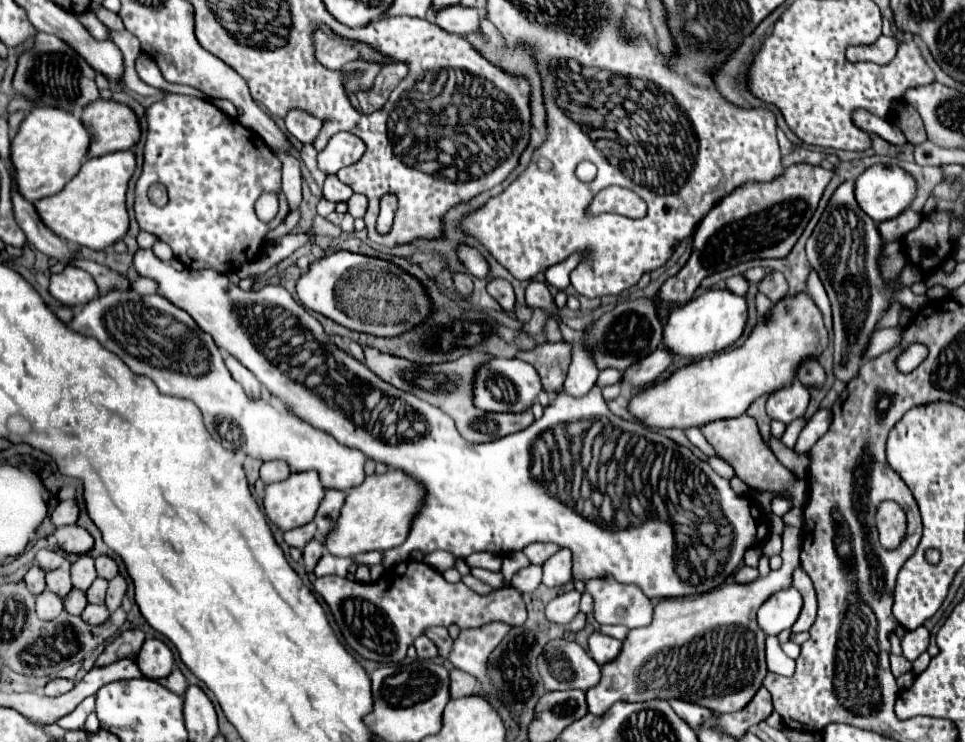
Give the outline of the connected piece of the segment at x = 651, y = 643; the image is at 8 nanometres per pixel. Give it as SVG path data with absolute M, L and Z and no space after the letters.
M786 526L782 542L782 566L766 578L750 584L732 582L686 598L662 598L654 608L652 624L630 630L618 658L602 666L600 684L586 692L588 710L600 716L618 700L648 702L656 698L680 698L720 714L742 710L768 672L764 658L766 636L756 624L756 610L774 592L792 586L792 574L800 564L800 530Z

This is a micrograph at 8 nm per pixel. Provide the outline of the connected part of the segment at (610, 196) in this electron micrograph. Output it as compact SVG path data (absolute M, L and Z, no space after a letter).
M610 186L598 192L586 210L586 214L590 216L598 216L604 212L638 219L646 216L646 202L642 202L642 198L628 188Z

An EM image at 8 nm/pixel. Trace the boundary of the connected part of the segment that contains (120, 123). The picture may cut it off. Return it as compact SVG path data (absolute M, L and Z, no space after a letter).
M96 100L82 112L82 124L90 134L88 158L132 148L140 140L136 114L114 100Z

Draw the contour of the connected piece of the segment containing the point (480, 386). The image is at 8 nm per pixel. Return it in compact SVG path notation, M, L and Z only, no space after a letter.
M492 358L478 370L474 404L486 412L526 412L542 392L538 372L518 358Z

